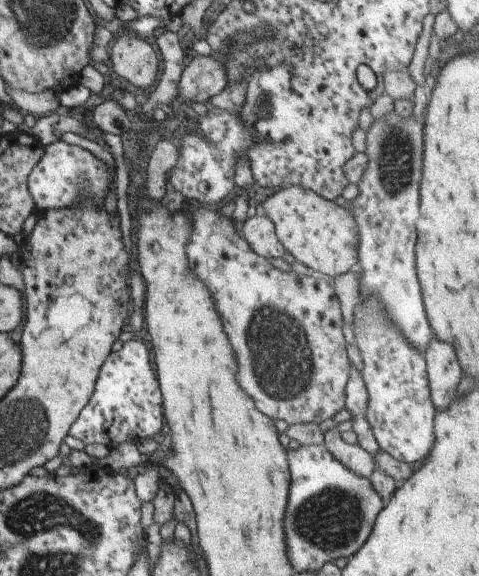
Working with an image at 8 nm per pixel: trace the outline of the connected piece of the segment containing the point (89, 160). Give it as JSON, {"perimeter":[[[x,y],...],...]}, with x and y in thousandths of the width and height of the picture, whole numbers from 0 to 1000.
{"perimeter":[[[129,243],[94,253],[81,285],[63,295],[58,306],[63,339],[88,370],[96,365],[163,356],[177,342],[198,349],[200,356],[215,356],[223,326],[228,326],[228,302],[219,285],[188,262]]]}

